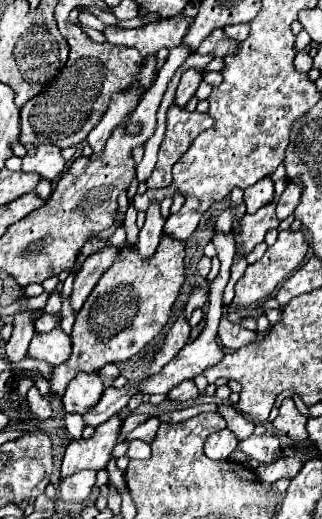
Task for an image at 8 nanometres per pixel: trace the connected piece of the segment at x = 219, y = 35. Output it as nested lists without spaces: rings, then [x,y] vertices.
[[[222,29],[214,30],[198,47],[197,53],[224,58],[238,53],[237,41],[228,37]]]

